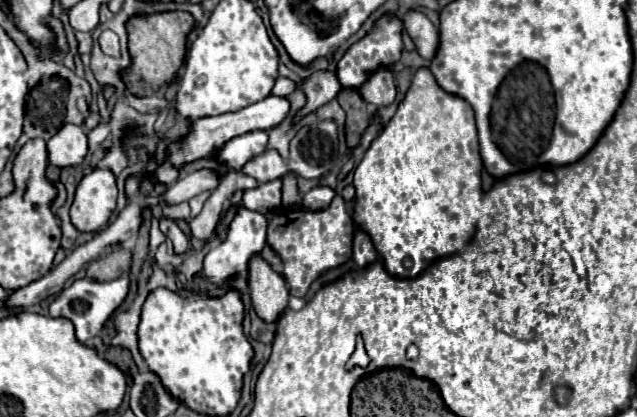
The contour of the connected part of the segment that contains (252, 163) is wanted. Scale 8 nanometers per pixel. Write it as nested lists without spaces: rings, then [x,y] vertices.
[[[267,149],[261,155],[249,159],[243,167],[241,173],[255,177],[259,183],[267,183],[273,179],[279,179],[285,175],[285,161],[281,159],[281,155],[275,149]]]

